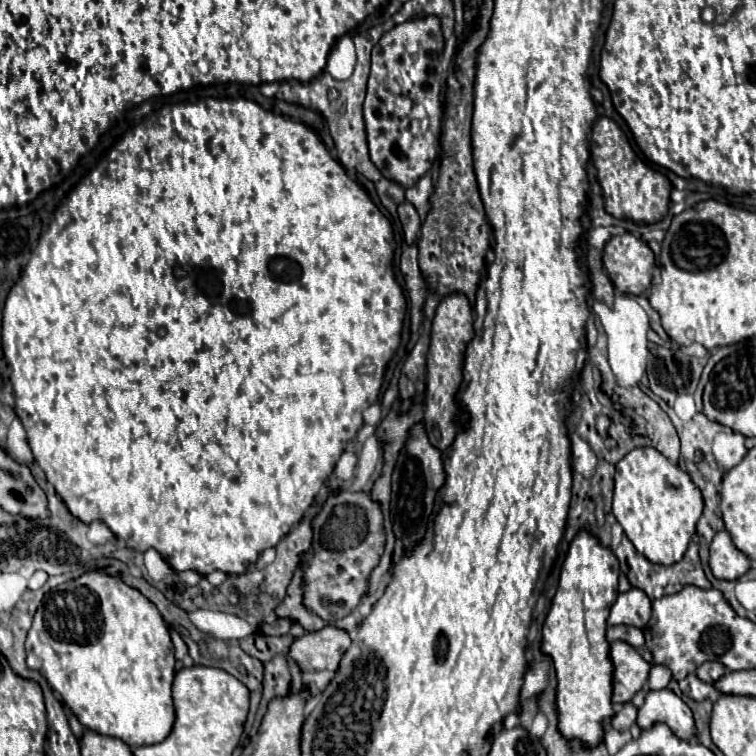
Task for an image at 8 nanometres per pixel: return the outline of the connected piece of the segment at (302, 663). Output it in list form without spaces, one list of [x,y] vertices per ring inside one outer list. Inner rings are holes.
[[[327,625],[321,631],[295,637],[289,647],[289,657],[301,667],[301,671],[335,671],[349,645],[351,637],[347,631]]]

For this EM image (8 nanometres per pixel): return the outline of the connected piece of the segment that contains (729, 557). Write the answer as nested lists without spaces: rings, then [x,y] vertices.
[[[723,529],[711,541],[709,567],[717,579],[737,581],[749,571],[749,557],[733,545],[731,535]]]

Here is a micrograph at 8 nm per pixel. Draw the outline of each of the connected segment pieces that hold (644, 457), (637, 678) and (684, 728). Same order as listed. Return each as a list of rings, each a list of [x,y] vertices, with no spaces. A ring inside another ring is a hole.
[[[635,447],[617,463],[613,515],[625,529],[625,535],[635,549],[649,561],[659,565],[677,563],[687,551],[701,511],[701,491],[691,483],[685,471],[673,465],[657,449]]]
[[[611,643],[609,657],[613,663],[613,703],[621,705],[633,699],[647,683],[651,665],[629,643]]]
[[[669,689],[649,691],[645,695],[645,703],[639,707],[637,725],[641,729],[647,729],[659,721],[667,723],[679,739],[695,739],[695,721],[691,709]]]

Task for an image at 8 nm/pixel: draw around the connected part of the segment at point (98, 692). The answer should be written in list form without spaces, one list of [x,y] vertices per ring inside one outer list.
[[[91,569],[77,579],[57,585],[43,597],[25,641],[27,665],[43,673],[83,727],[117,737],[129,747],[161,743],[171,733],[175,721],[171,699],[175,657],[169,629],[157,607],[141,591],[127,585],[121,577],[103,571]]]

